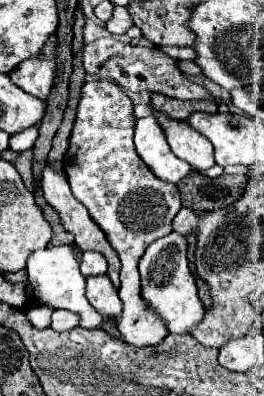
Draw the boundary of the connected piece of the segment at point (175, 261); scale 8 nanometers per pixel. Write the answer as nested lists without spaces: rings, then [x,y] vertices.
[[[172,232],[152,242],[138,262],[138,272],[142,280],[142,298],[160,310],[172,334],[188,334],[188,330],[202,320],[204,304],[198,298],[198,288],[188,268],[188,242],[184,236]]]

